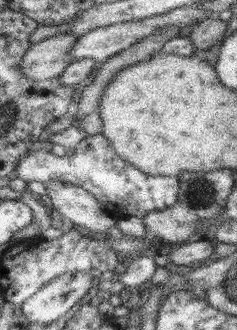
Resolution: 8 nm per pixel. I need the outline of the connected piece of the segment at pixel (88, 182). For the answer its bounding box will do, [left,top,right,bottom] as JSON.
[17,134,182,218]

